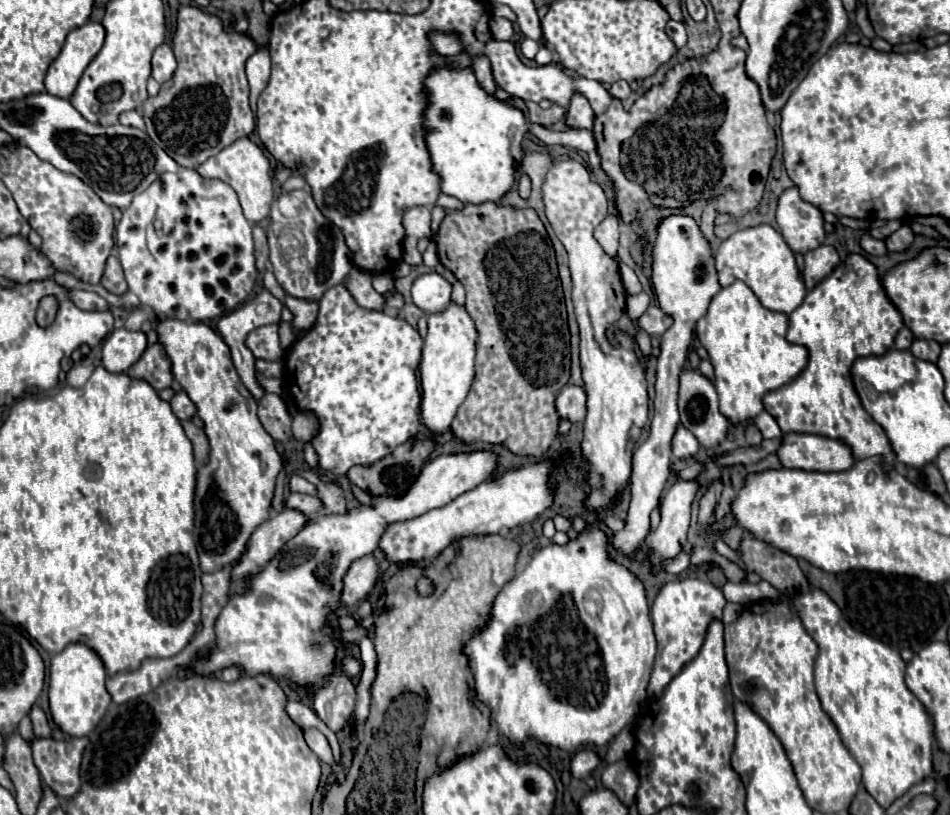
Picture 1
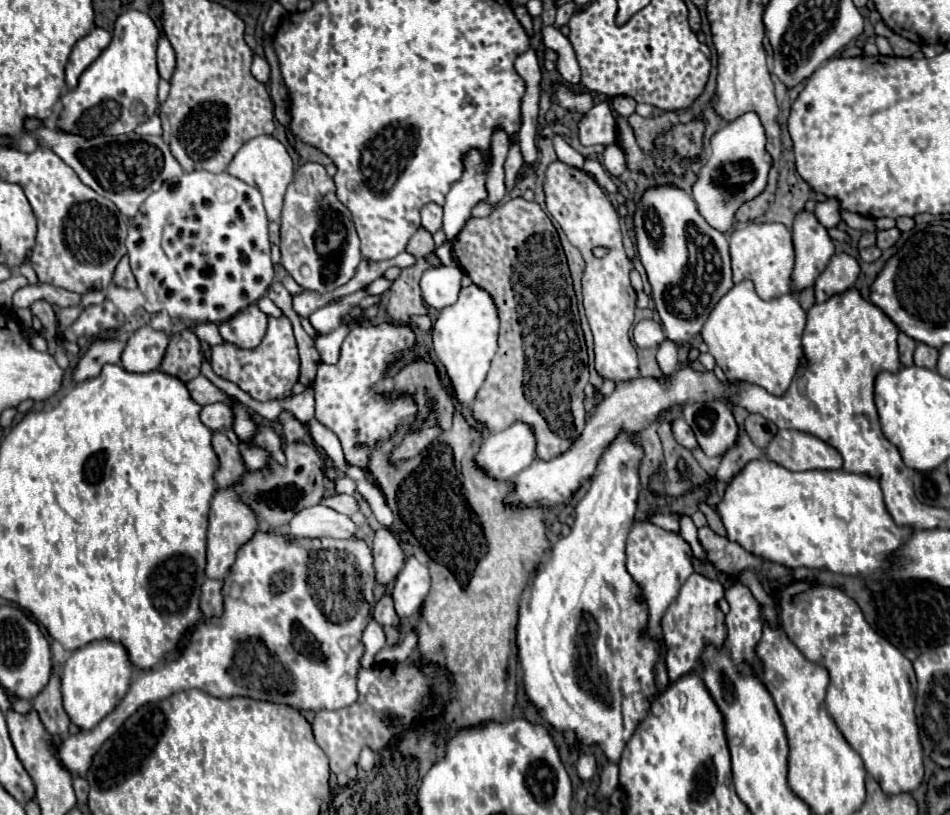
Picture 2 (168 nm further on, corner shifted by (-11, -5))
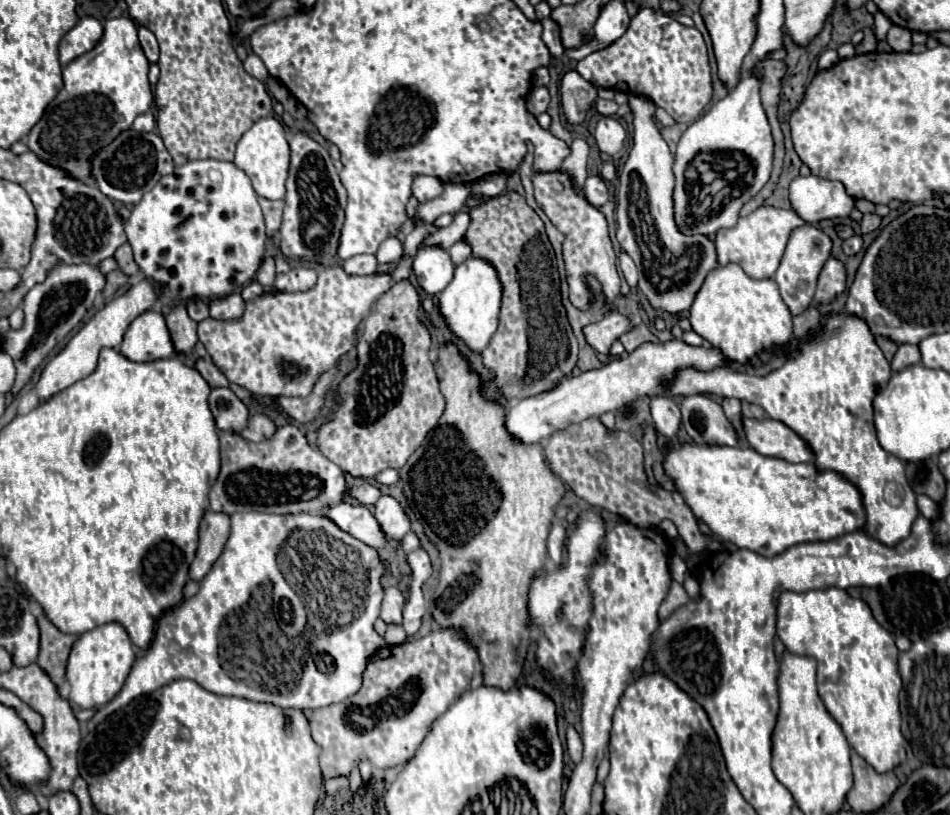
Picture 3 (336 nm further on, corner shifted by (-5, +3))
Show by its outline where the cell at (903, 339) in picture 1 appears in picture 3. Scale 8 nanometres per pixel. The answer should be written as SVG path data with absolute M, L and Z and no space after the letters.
M875 337L875 343L877 343L877 345L879 345L879 349L883 351L885 359L887 359L887 361L891 361L891 359L893 359L893 355L895 355L895 351L897 351L897 345L895 345L893 341L885 339L885 337Z

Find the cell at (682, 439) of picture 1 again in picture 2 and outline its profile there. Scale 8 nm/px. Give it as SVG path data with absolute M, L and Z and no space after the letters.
M679 417L679 419L671 421L671 427L673 427L673 435L675 435L675 439L677 439L677 443L679 443L679 445L687 447L689 451L697 449L697 439L695 439L695 435L693 435L691 427L685 423L685 419L681 419L681 417Z

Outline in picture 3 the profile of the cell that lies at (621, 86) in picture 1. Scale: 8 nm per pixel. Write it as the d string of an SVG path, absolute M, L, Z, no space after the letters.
M597 99L597 111L603 115L603 117L613 117L617 113L619 105L615 101L605 101L605 99Z

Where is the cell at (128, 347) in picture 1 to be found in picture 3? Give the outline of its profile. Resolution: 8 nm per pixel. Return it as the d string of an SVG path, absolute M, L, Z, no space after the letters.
M151 309L141 313L127 327L119 351L131 361L155 361L165 357L179 357L167 331L165 317Z

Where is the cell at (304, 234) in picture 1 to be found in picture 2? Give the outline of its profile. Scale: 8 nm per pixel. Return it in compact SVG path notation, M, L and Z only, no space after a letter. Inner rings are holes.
M305 163L295 171L295 179L285 195L281 215L281 265L303 289L313 293L331 293L355 277L359 263L359 237L355 233L351 213L335 197L333 179L325 173L323 165ZM297 209L305 219L299 219Z

